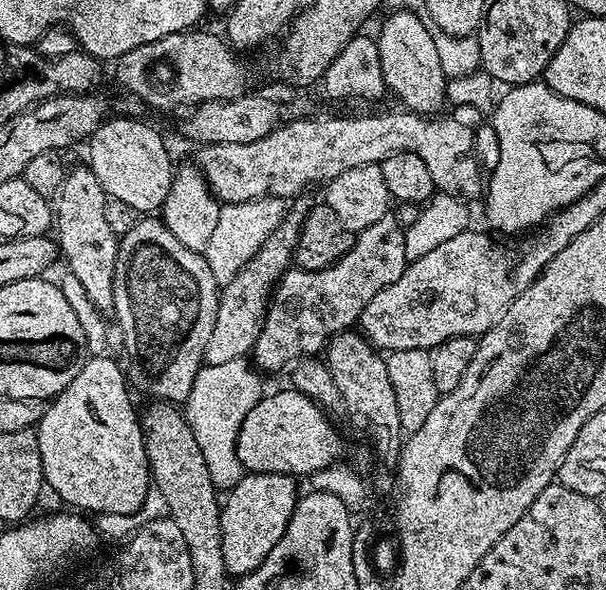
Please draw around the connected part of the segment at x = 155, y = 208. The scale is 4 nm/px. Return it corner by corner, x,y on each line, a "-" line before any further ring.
107,117
88,139
90,171
100,180
104,192
114,201
123,202
142,216
161,211
174,179
175,167
170,166
166,142
146,122
134,118

